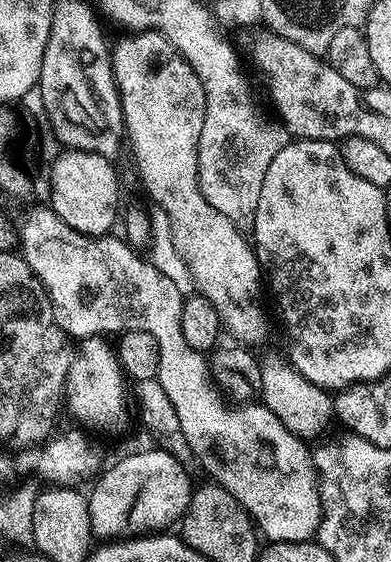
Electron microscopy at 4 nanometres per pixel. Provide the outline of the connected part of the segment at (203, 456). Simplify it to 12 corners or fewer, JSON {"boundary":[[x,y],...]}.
{"boundary":[[20,224],[74,340],[139,329],[193,458],[269,543],[321,523],[310,444],[230,405],[124,238]]}

